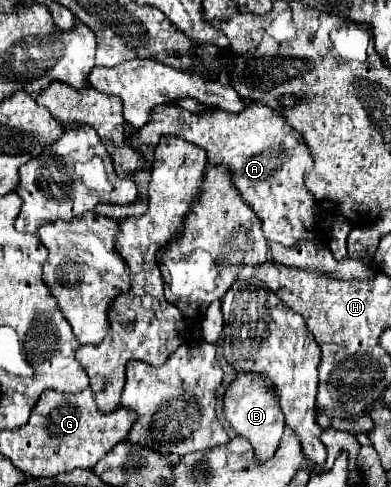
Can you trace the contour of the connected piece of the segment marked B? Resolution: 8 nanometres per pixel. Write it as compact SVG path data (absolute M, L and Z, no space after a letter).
M256 373L238 375L238 379L226 389L224 413L234 431L238 435L248 437L260 461L266 461L276 453L286 425L284 425L284 415L280 411L280 403L276 403L276 391L272 391L272 383L268 383L266 375L256 375Z

